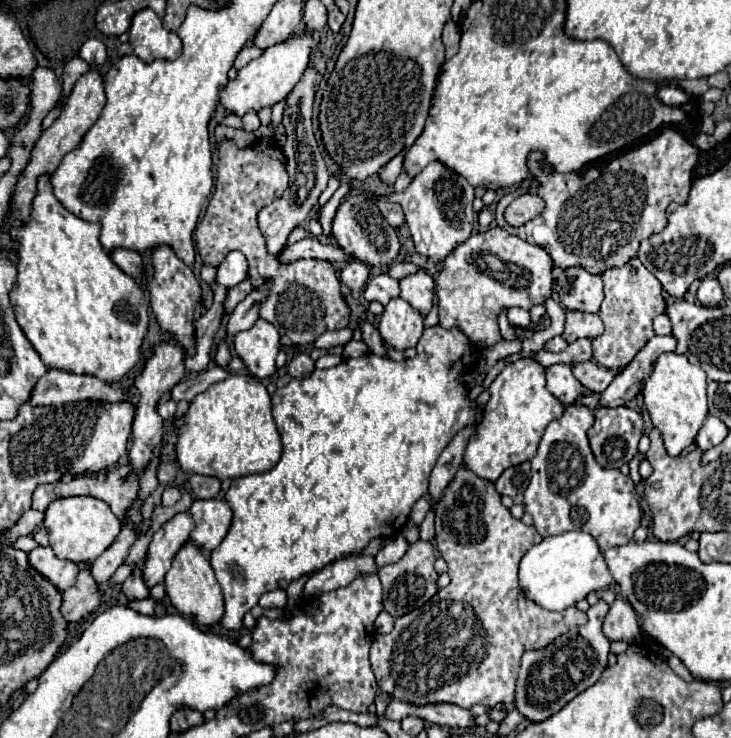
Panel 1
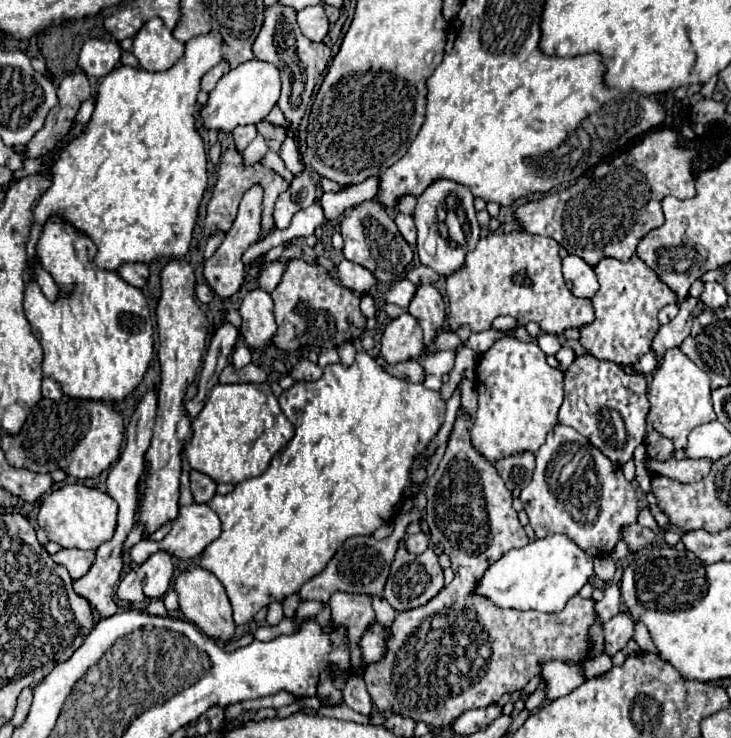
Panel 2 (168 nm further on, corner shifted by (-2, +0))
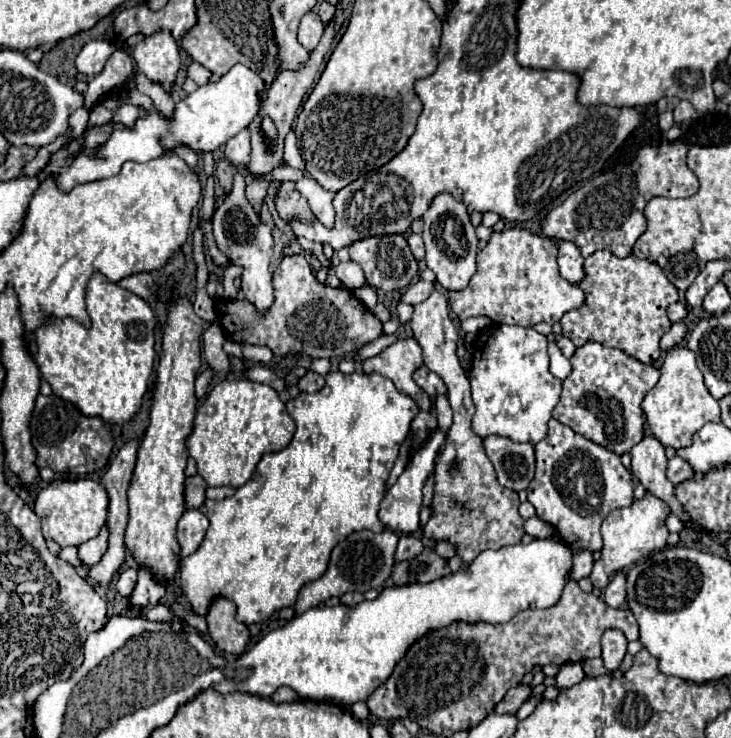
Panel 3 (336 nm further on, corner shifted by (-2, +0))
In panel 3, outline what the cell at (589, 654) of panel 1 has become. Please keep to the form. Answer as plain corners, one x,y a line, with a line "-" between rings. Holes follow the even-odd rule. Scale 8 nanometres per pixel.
617,572
603,592
603,600
611,608
621,608
625,604
625,574

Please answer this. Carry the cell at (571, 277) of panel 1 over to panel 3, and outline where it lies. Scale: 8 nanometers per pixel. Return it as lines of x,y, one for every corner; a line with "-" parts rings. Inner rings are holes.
565,240
559,244
559,256
557,256
557,264
559,264
559,272
565,280
569,280
571,284
579,284
581,276
583,276
583,256
579,252
579,248

